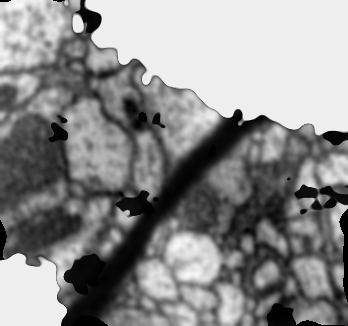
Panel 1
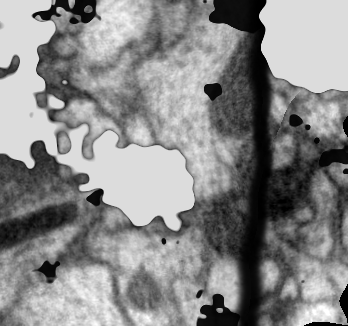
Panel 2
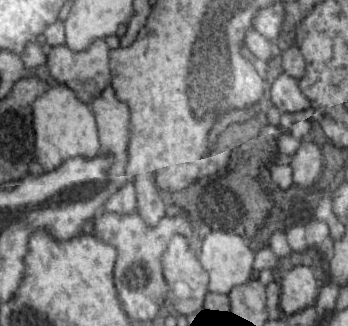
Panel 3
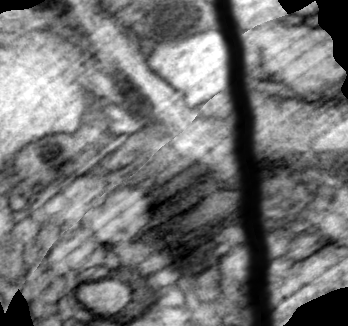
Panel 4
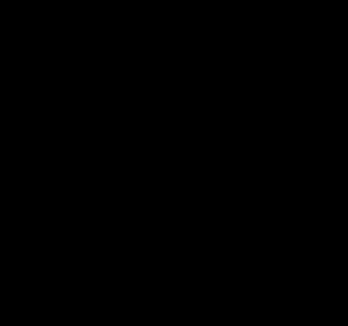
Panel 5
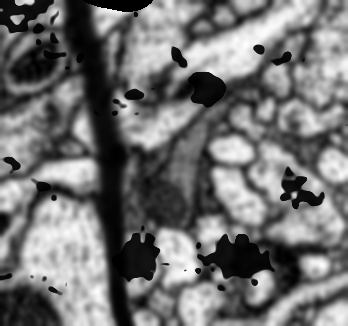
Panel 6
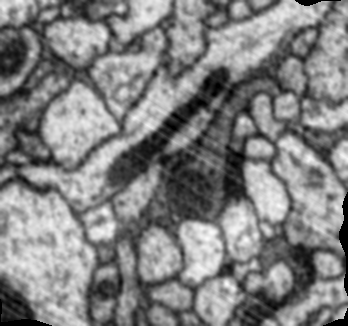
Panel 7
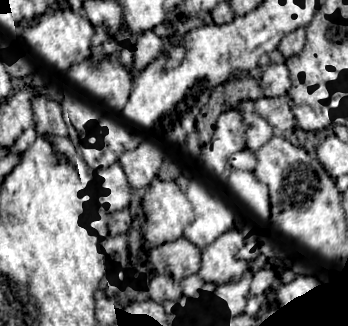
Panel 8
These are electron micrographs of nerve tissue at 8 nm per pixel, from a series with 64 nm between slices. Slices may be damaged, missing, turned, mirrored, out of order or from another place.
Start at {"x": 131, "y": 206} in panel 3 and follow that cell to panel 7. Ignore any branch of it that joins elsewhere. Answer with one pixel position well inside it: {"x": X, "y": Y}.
{"x": 102, "y": 226}

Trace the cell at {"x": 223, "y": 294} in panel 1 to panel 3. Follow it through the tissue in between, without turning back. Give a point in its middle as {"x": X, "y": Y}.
{"x": 248, "y": 302}

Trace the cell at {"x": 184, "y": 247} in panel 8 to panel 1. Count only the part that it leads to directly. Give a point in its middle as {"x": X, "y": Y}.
{"x": 199, "y": 298}

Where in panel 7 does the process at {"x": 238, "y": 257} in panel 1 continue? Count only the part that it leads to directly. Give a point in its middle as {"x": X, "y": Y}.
{"x": 241, "y": 224}

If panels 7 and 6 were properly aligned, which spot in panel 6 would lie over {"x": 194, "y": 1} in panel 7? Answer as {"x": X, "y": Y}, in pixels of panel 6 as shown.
{"x": 163, "y": 5}

